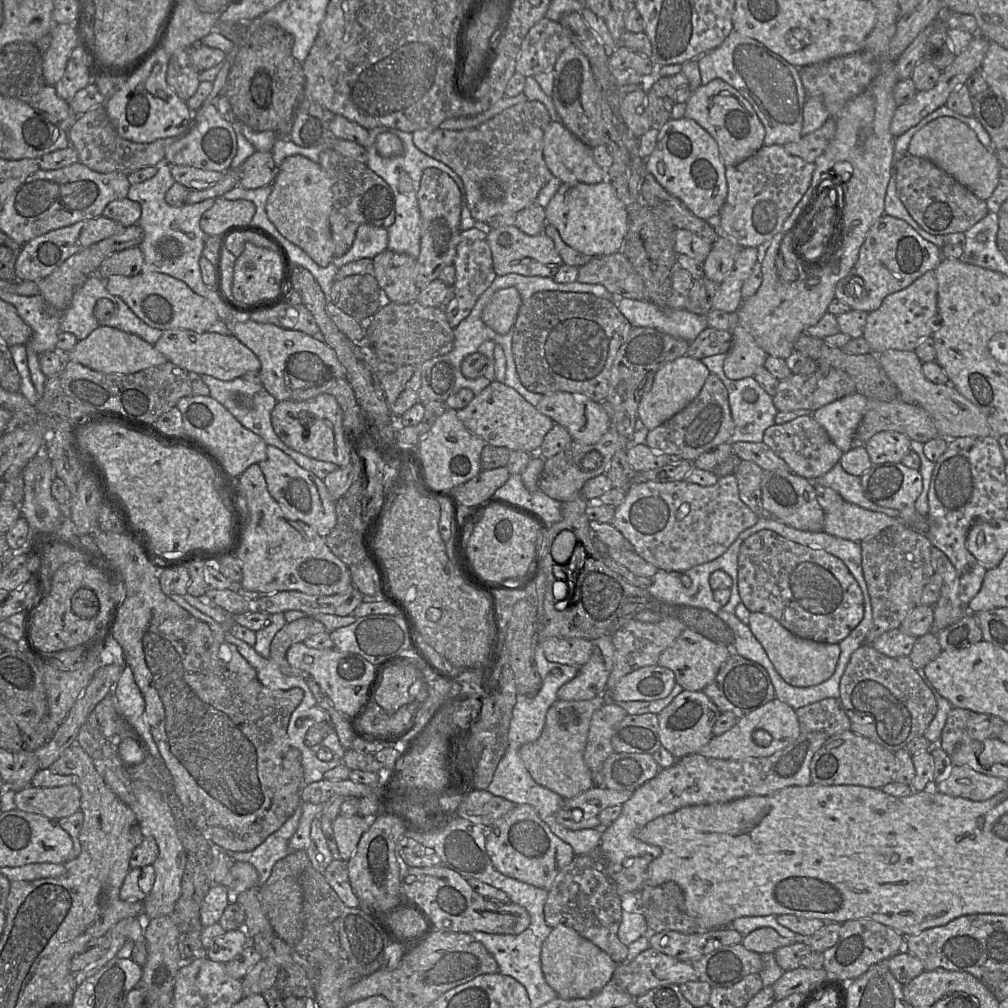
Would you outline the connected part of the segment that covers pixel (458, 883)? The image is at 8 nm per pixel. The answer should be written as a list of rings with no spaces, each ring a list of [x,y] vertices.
[[[443,864],[431,867],[404,865],[400,874],[403,895],[424,910],[434,930],[517,935],[530,924],[530,915],[525,908],[512,902],[504,903],[483,897],[469,885],[465,877]]]

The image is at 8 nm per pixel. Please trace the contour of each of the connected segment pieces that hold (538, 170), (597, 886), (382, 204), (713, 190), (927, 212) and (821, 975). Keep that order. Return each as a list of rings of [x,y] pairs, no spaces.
[[[539,101],[511,106],[475,128],[422,129],[412,132],[415,146],[450,167],[462,179],[465,203],[476,222],[518,212],[531,204],[553,176],[543,157],[543,136],[551,119]]]
[[[580,854],[564,866],[555,877],[544,904],[544,919],[551,928],[562,924],[574,929],[619,964],[626,961],[628,955],[627,946],[618,938],[622,911],[622,899],[603,870],[601,861],[595,860],[590,855]]]
[[[331,148],[323,150],[318,164],[331,182],[333,205],[329,218],[334,257],[343,256],[352,246],[360,225],[388,228],[395,221],[395,198],[389,185],[365,163],[349,159]]]
[[[669,119],[658,128],[657,142],[645,161],[647,170],[672,196],[680,200],[695,216],[714,220],[727,196],[725,165],[713,137],[694,120]]]
[[[907,154],[899,161],[895,161],[894,174],[898,197],[918,225],[932,235],[964,233],[989,213],[986,201],[976,197],[969,189],[928,159]]]
[[[823,967],[819,969],[797,968],[784,971],[782,976],[772,985],[775,1000],[784,999],[795,993],[806,997],[813,989],[832,978],[835,977],[829,976]]]

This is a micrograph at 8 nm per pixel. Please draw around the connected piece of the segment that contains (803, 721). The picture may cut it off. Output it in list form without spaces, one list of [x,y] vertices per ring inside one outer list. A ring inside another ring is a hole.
[[[825,698],[796,709],[801,732],[822,731],[829,737],[850,730],[850,720],[839,699]]]

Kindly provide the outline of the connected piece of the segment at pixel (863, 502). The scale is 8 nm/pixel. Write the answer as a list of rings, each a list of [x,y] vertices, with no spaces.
[[[839,462],[826,474],[809,481],[812,481],[815,485],[833,489],[846,502],[874,512],[881,512],[891,517],[899,516],[897,510],[879,506],[869,500],[863,492],[861,477],[848,474]]]

